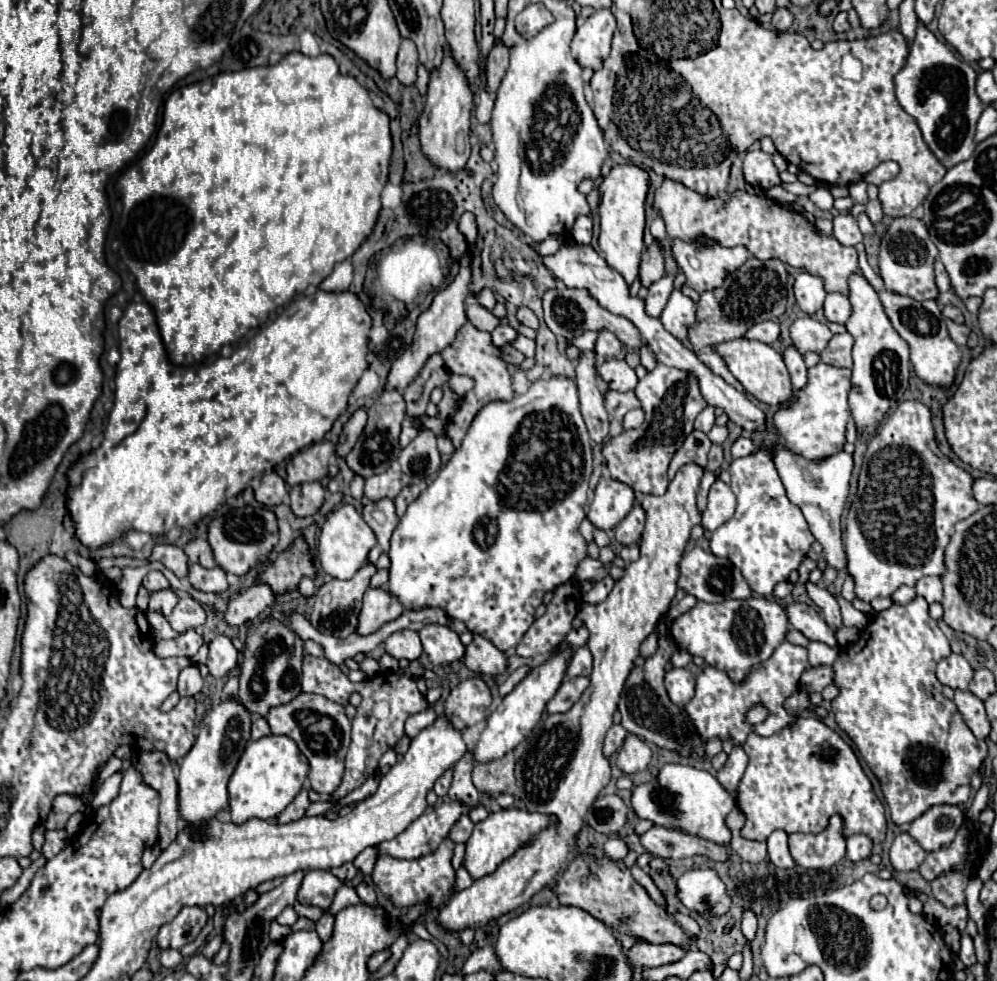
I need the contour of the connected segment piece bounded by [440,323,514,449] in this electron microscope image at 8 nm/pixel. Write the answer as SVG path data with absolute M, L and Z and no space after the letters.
M464 323L458 333L456 333L456 339L450 347L446 347L442 353L440 353L446 361L446 367L450 373L458 373L458 375L468 375L476 381L476 385L464 395L462 399L462 405L458 409L458 413L448 421L448 427L446 427L446 435L452 439L454 447L458 449L472 419L476 417L476 413L490 401L496 401L496 399L502 399L502 401L510 401L514 397L514 391L512 391L512 383L510 383L510 373L506 369L506 363L498 357L498 349L490 343L490 333L482 333L478 329L474 329L470 323Z

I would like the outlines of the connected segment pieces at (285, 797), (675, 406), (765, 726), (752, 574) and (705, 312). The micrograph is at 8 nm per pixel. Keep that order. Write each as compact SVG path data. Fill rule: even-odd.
M266 735L258 741L250 741L228 783L232 821L244 823L252 817L274 819L300 793L300 789L306 781L306 775L308 775L308 761L290 737Z
M658 363L654 371L646 373L646 377L638 381L636 397L640 399L642 409L646 413L644 425L638 429L622 431L618 437L612 437L602 453L608 461L606 467L612 479L626 483L628 487L640 493L664 495L670 483L670 459L674 457L674 451L682 447L686 435L694 431L694 419L708 403L706 399L702 399L702 393L698 391L698 379L694 379L694 375L690 375L688 371L666 367L662 363Z
M784 641L774 651L774 655L766 663L756 667L750 673L750 677L746 679L746 683L740 683L740 685L732 683L726 677L726 673L722 673L722 671L718 671L718 669L714 669L710 665L704 665L702 673L696 677L696 695L686 707L682 707L682 713L686 715L686 721L690 723L690 727L702 739L712 739L712 737L718 737L722 741L732 739L732 743L736 747L742 747L742 743L746 743L748 733L770 737L770 735L782 731L784 727L788 727L790 723L794 723L796 717L784 707L784 701L800 691L800 677L802 677L802 673L806 669L810 669L806 649L798 647L798 645L792 645L788 641ZM754 703L762 703L770 711L768 719L764 723L756 725L756 727L744 723L746 711Z
M758 449L756 455L734 459L730 475L730 487L738 501L736 513L712 533L710 551L716 557L730 559L742 571L752 591L768 597L776 583L788 581L790 571L798 569L806 551L814 543L814 537L800 509L786 497L784 485L772 463L770 449Z
M750 257L738 271L724 279L722 287L702 293L696 307L696 321L688 331L690 347L694 351L702 351L724 341L740 339L752 325L780 317L786 311L786 279L788 273L782 261L760 261Z

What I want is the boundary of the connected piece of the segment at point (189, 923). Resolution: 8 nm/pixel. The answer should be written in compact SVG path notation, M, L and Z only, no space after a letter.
M198 905L184 907L170 923L160 927L160 933L158 933L160 949L168 945L172 949L180 949L182 945L194 941L200 929L206 925L206 921L208 921L208 915L204 907L198 907Z

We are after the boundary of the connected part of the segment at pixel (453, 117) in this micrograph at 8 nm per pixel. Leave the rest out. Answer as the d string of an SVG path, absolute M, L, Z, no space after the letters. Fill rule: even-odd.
M450 47L444 51L444 59L438 65L438 71L430 73L428 93L424 113L420 115L420 143L424 155L436 165L446 167L450 171L458 171L466 165L470 157L470 117L474 109L474 91L470 83L466 83L466 75L454 67L454 59L450 59Z

